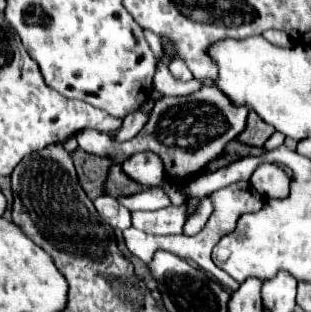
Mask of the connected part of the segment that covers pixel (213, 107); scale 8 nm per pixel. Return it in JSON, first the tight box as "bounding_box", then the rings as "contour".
{"bounding_box":[77,82,247,184],"contour":[[[205,82],[197,92],[189,96],[175,96],[175,98],[159,98],[155,102],[155,108],[151,112],[149,122],[145,128],[127,142],[113,142],[109,134],[101,134],[97,130],[83,130],[77,134],[77,144],[81,150],[97,156],[111,156],[119,164],[125,162],[125,158],[133,156],[135,152],[153,150],[161,154],[161,160],[165,162],[165,176],[169,170],[169,178],[177,184],[189,182],[195,174],[199,174],[213,158],[223,154],[223,148],[229,140],[233,140],[237,134],[243,132],[245,120],[247,120],[245,106],[233,106],[229,98],[217,90],[211,82]]]}

